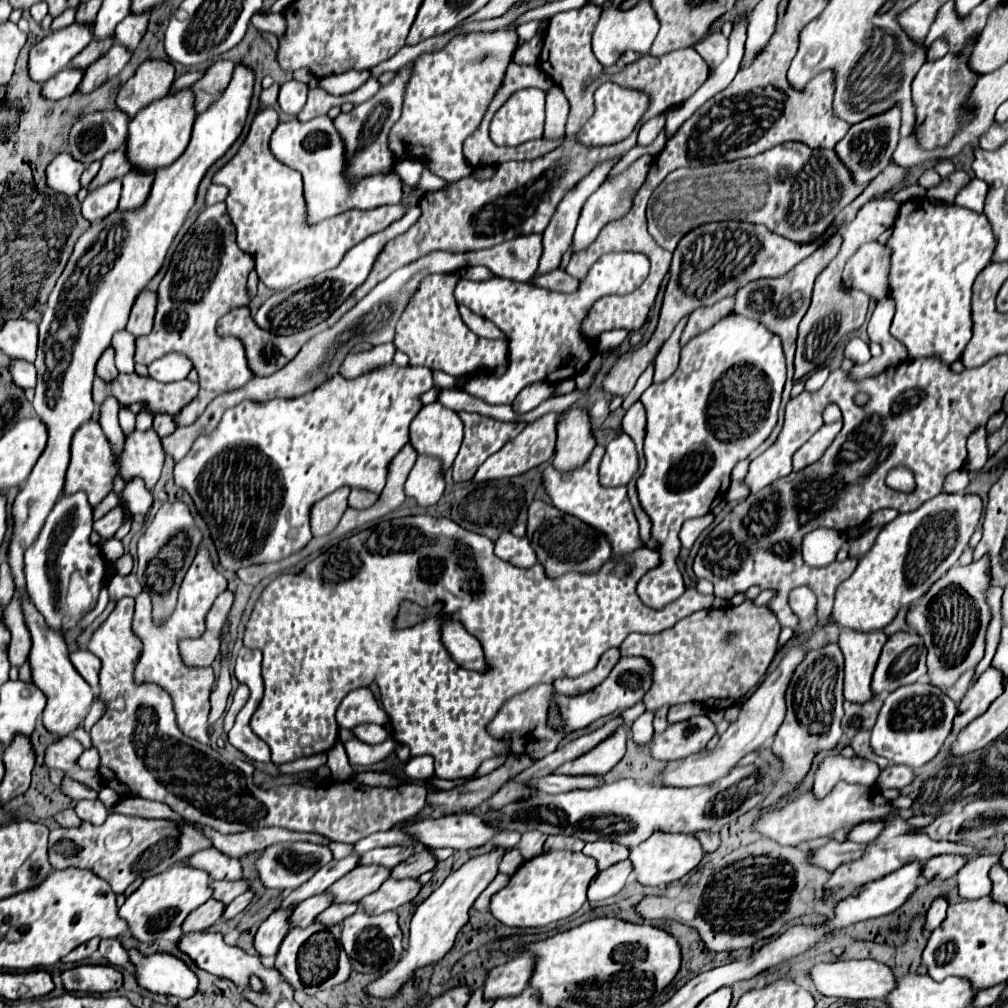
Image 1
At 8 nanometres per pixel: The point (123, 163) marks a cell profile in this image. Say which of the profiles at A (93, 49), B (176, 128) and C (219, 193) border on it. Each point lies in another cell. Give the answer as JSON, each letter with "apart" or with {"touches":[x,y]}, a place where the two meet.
{"A":"apart","B":{"touches":[127,156]},"C":"apart"}

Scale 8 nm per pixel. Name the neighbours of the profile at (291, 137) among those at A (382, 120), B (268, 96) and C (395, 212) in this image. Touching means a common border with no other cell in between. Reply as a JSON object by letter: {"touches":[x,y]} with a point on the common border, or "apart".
{"A":{"touches":[347,160]},"B":"apart","C":{"touches":[303,188]}}

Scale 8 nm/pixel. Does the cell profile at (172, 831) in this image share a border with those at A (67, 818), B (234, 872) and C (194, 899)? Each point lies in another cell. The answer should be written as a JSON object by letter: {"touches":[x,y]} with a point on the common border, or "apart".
{"A":{"touches":[70,828]},"B":{"touches":[196,852]},"C":{"touches":[163,870]}}

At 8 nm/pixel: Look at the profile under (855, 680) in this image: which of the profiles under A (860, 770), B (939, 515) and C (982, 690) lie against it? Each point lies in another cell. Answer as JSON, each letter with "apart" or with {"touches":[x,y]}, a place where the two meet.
{"A":"apart","B":{"touches":[861,631]},"C":"apart"}

